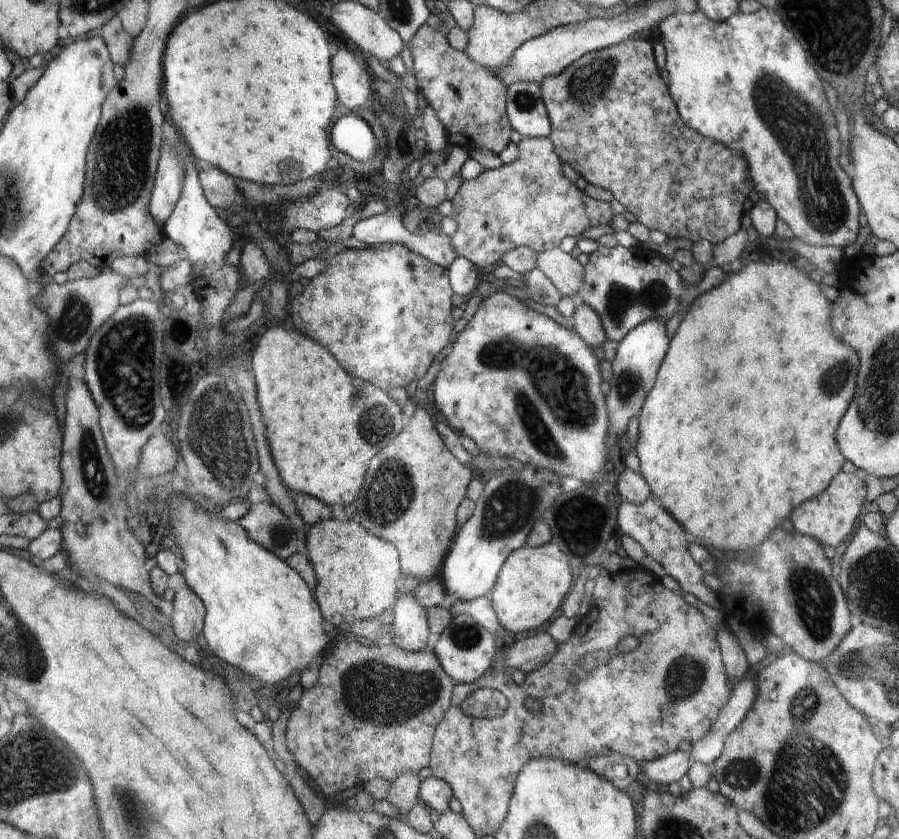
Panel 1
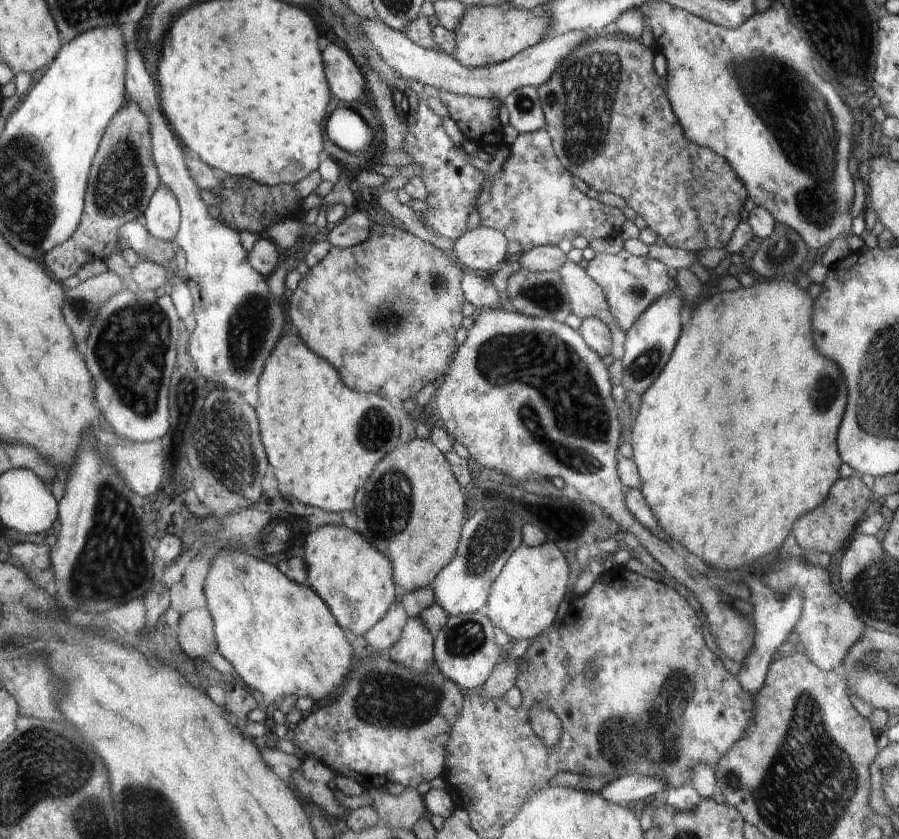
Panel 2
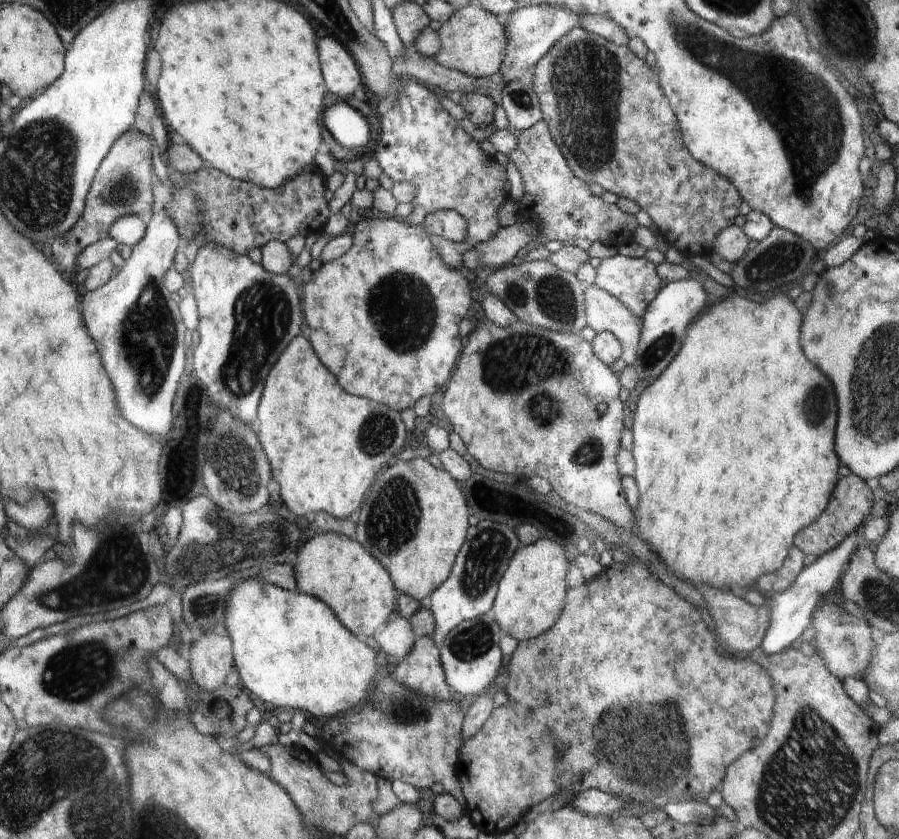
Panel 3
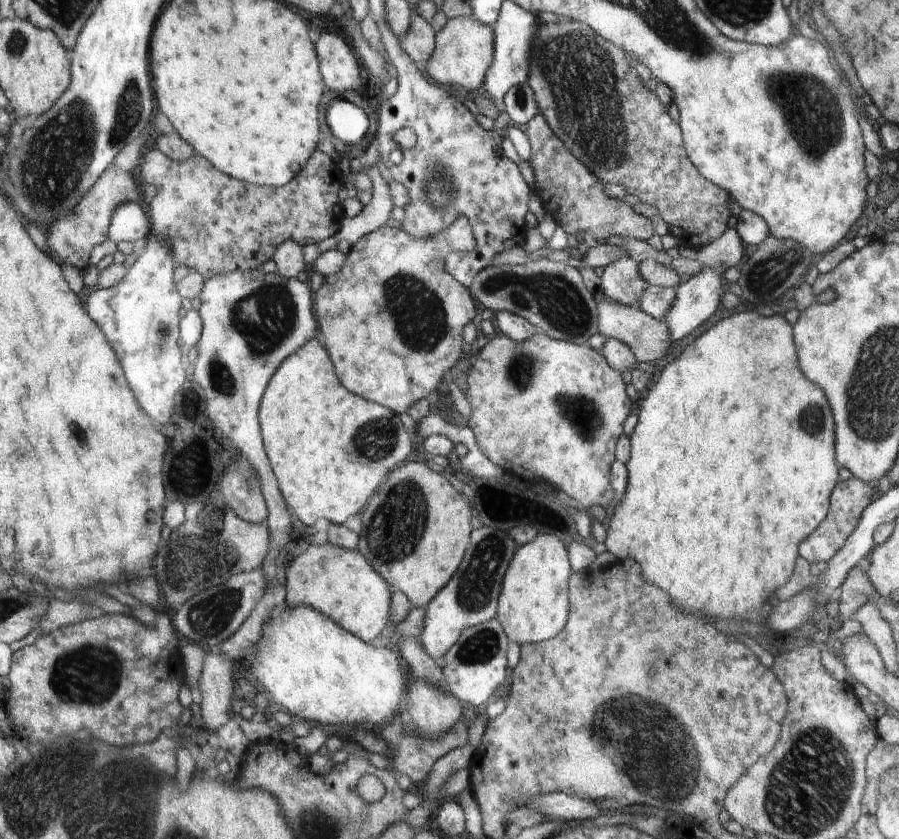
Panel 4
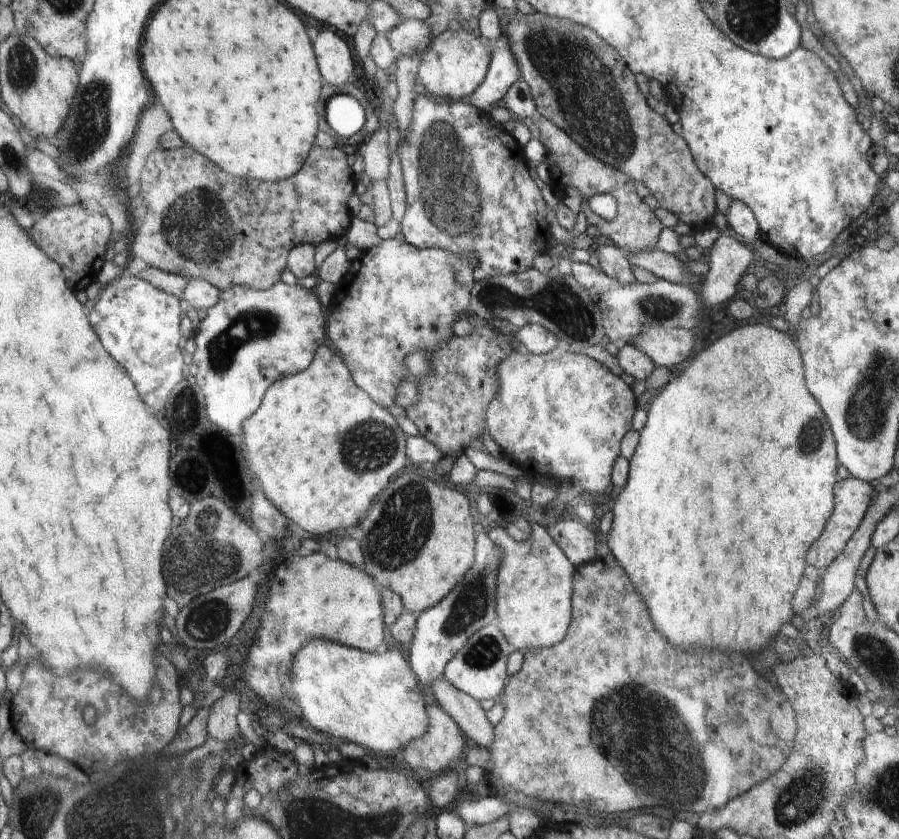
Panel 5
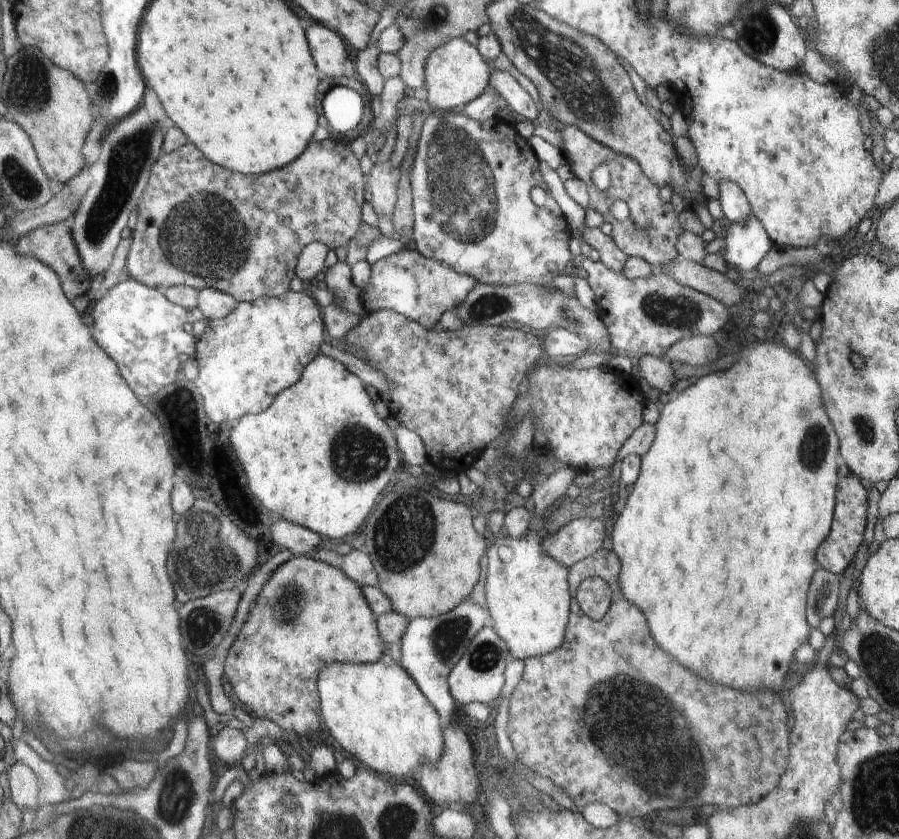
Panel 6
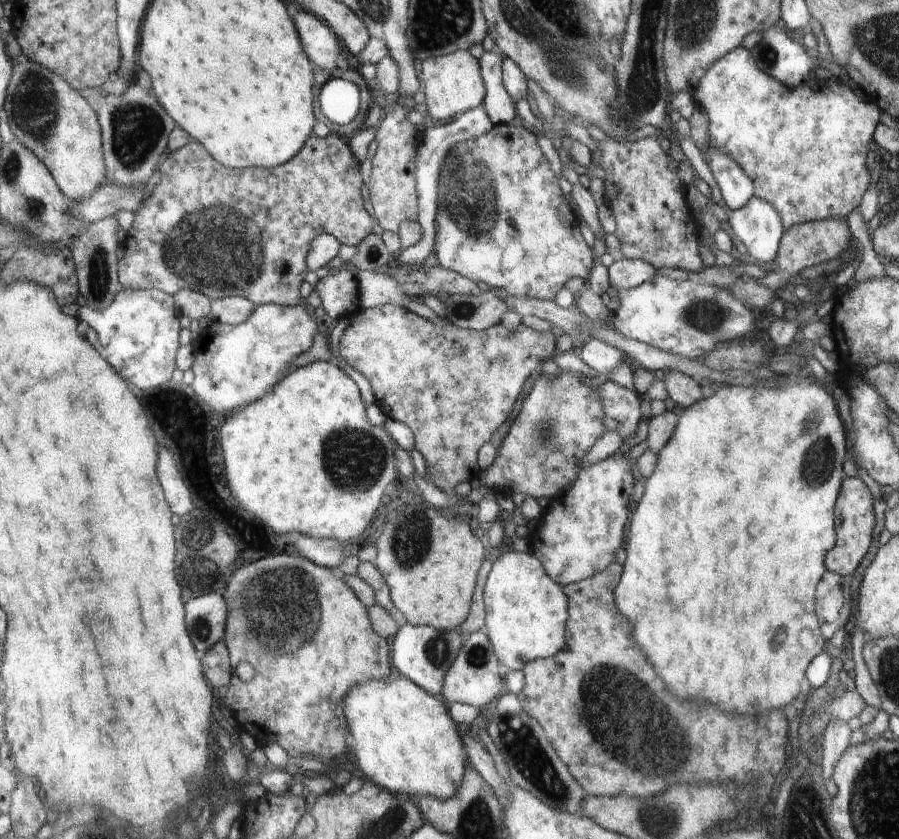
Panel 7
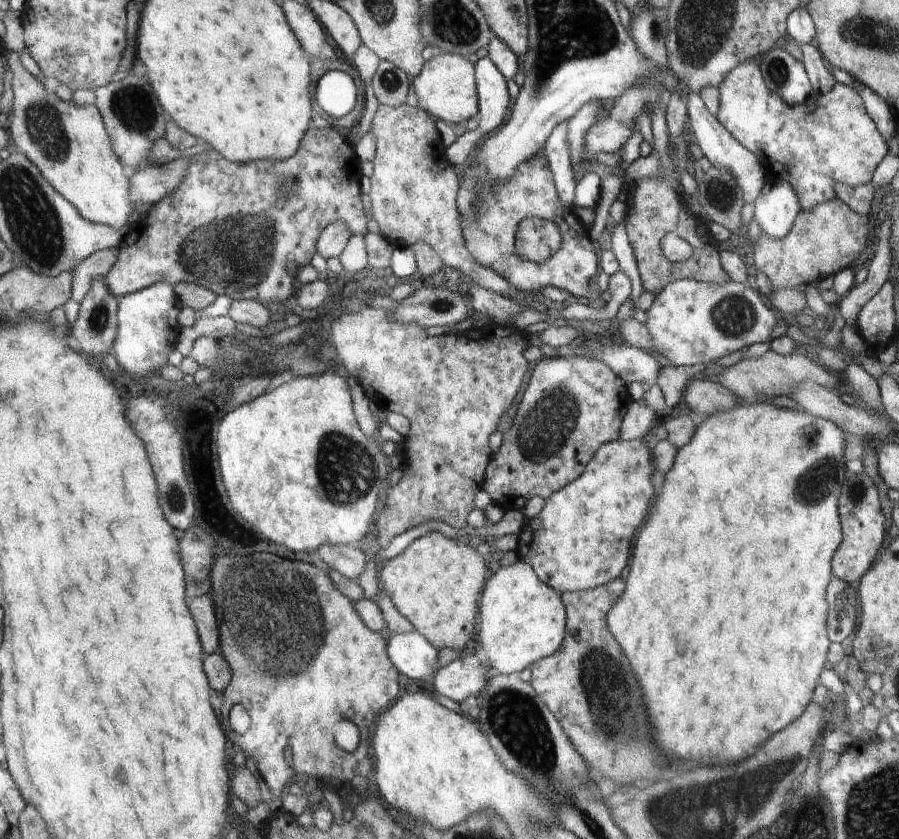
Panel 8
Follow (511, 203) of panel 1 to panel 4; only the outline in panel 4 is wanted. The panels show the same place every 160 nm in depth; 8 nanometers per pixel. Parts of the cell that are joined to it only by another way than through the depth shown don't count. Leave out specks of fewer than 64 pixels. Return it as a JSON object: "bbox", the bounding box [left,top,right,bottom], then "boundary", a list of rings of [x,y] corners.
{"bbox":[526,113,655,243],"boundary":[[[538,113],[526,126],[531,142],[531,159],[536,175],[536,193],[544,208],[564,227],[565,233],[584,232],[589,243],[599,238],[628,237],[646,241],[655,234],[652,221],[636,214],[628,203],[606,195],[603,182],[554,134],[542,113]]]}

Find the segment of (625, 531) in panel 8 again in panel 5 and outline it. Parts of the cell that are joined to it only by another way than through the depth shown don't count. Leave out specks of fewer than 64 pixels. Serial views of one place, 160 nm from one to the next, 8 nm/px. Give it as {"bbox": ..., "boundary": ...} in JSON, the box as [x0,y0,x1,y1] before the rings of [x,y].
{"bbox":[548,519,596,566],"boundary":[[[580,519],[559,520],[548,531],[574,566],[589,564],[596,558],[596,536]]]}

